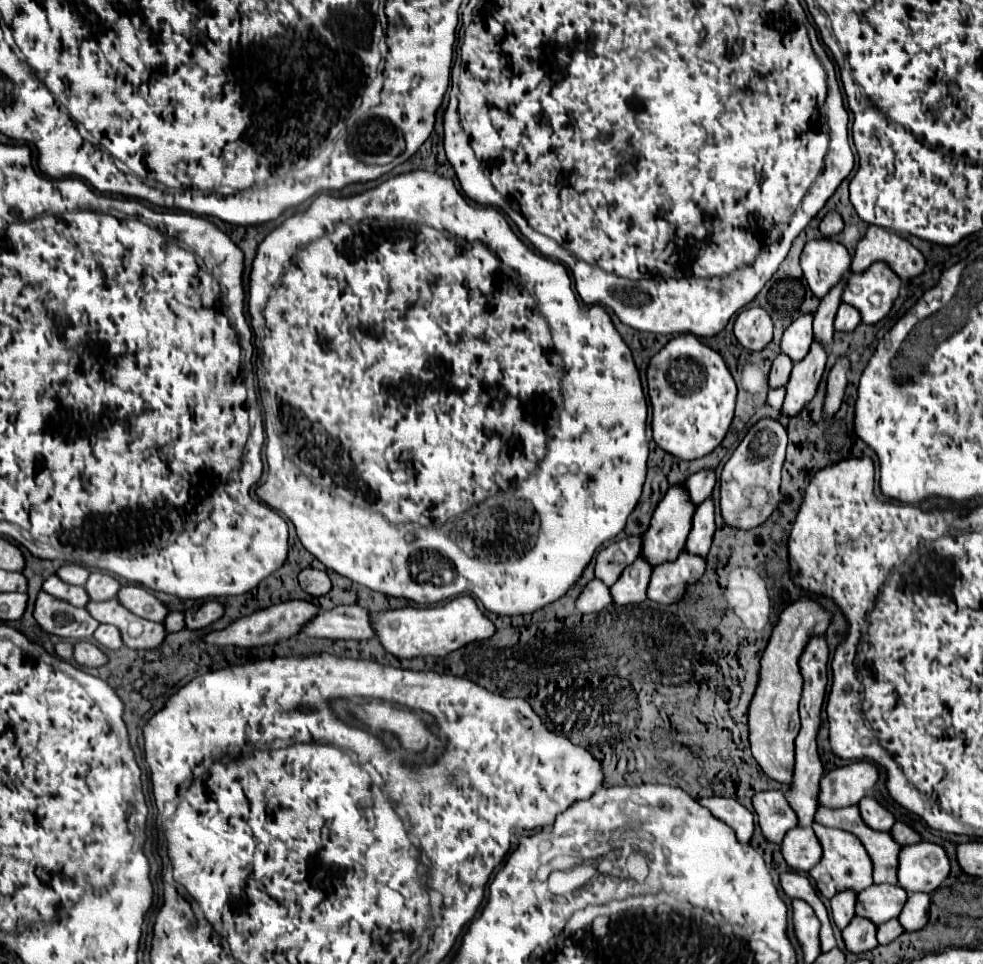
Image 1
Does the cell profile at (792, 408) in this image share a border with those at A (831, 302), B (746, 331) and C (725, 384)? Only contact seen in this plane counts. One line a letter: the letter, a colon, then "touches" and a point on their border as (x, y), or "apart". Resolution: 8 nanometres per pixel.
A: touches (820, 344)
B: apart
C: apart

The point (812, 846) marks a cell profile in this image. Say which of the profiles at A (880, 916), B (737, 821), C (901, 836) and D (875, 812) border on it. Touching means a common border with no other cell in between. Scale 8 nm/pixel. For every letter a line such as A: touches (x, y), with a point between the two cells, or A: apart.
A: apart
B: apart
C: apart
D: apart

